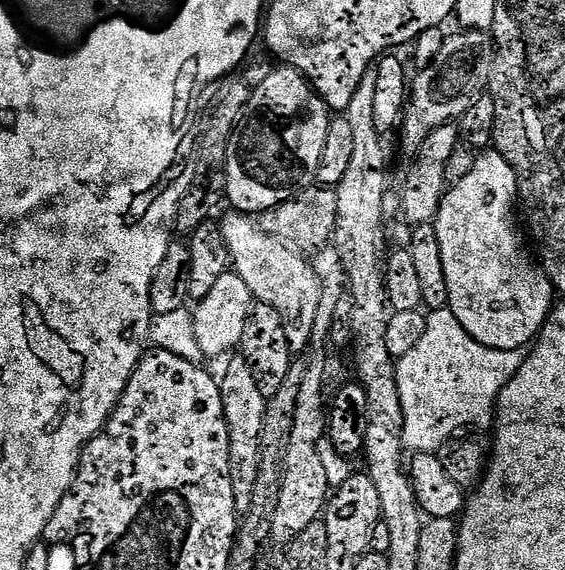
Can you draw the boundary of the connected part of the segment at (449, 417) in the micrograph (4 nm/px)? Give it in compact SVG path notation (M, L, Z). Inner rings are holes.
M450 307L428 311L426 313L425 334L417 341L417 346L409 354L398 357L395 366L397 390L401 398L403 411L403 447L408 453L438 453L439 447L452 436L464 430L490 429L495 422L495 405L499 402L501 390L521 370L527 357L527 348L517 350L497 350L474 340L457 322Z

